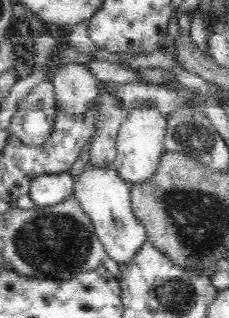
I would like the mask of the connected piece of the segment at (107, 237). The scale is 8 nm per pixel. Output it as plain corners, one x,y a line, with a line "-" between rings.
88,162
81,173
73,178
73,183
75,184
73,196
91,219
107,257
115,260
118,266
122,267
135,262
140,248
148,240
148,233
144,224
135,218
135,212
131,209
132,188
117,176
115,165
100,168
100,165

